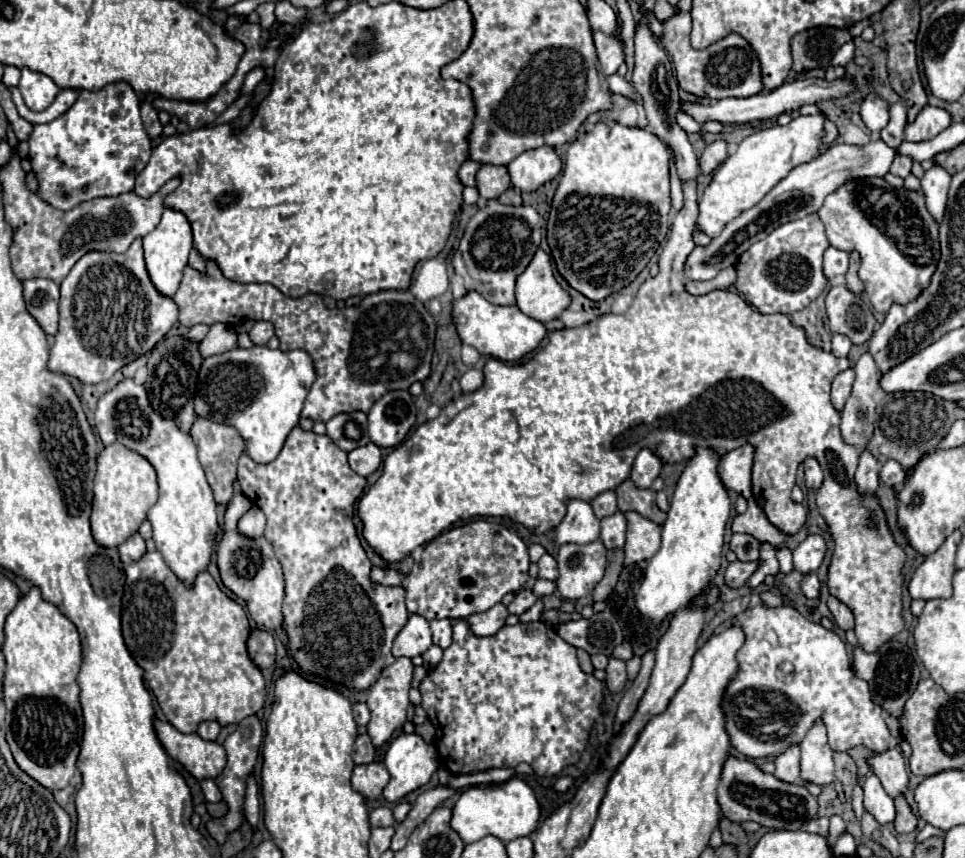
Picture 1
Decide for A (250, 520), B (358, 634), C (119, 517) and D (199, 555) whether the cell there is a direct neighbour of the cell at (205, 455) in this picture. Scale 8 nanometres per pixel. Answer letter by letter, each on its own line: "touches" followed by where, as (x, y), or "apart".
A: apart
B: touches (236, 465)
C: apart
D: touches (205, 477)

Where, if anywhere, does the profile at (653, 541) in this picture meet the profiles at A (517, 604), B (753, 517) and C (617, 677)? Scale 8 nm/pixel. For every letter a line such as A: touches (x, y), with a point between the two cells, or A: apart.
A: apart
B: apart
C: apart

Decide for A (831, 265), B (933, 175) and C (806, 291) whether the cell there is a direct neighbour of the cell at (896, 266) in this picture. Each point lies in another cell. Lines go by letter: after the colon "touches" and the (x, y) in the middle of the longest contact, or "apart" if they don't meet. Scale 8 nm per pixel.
A: touches (839, 249)
B: touches (928, 209)
C: touches (823, 228)

